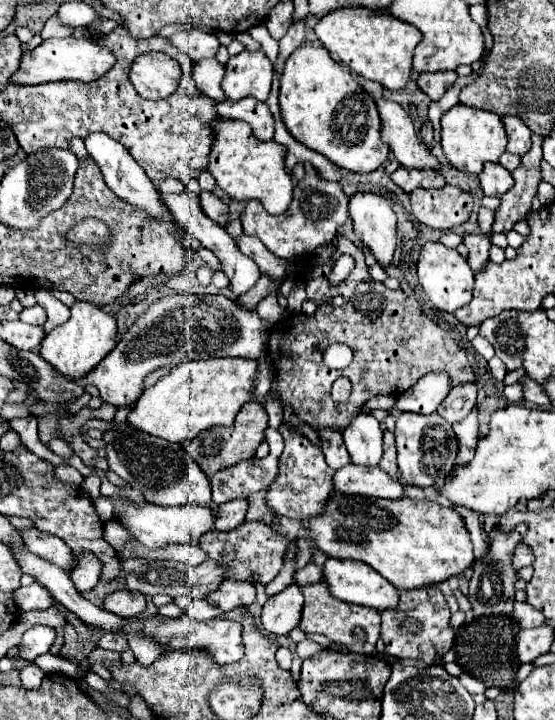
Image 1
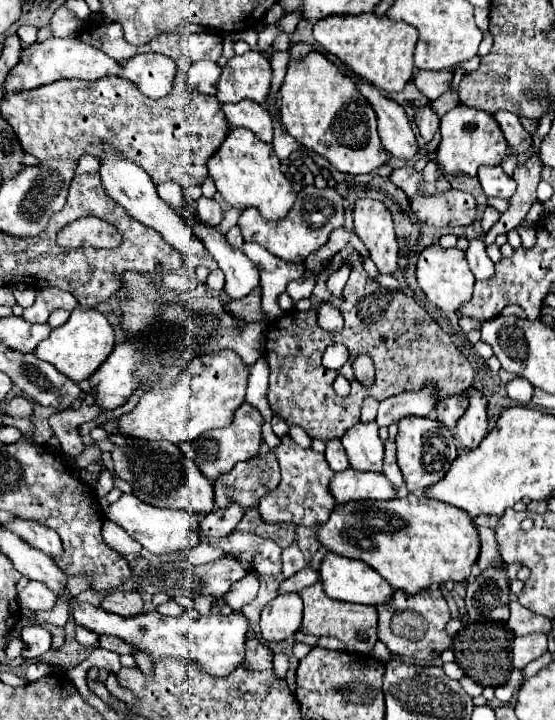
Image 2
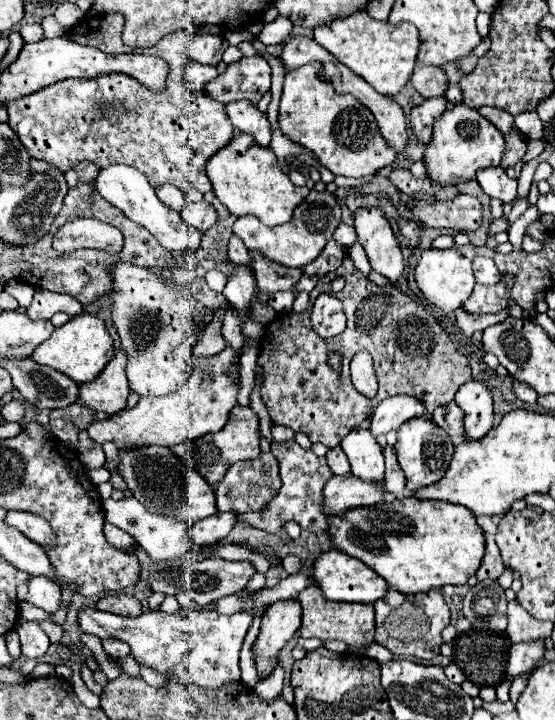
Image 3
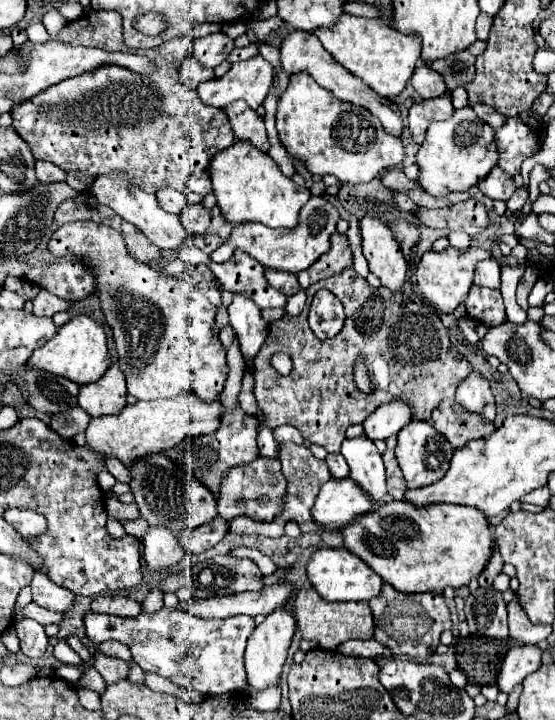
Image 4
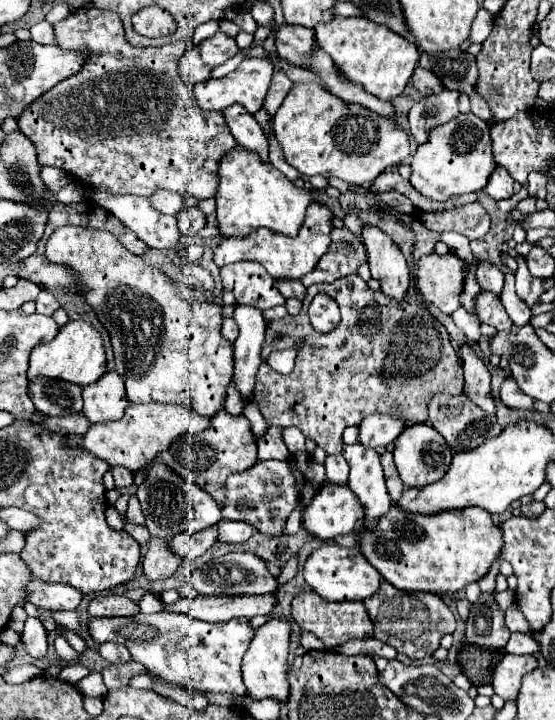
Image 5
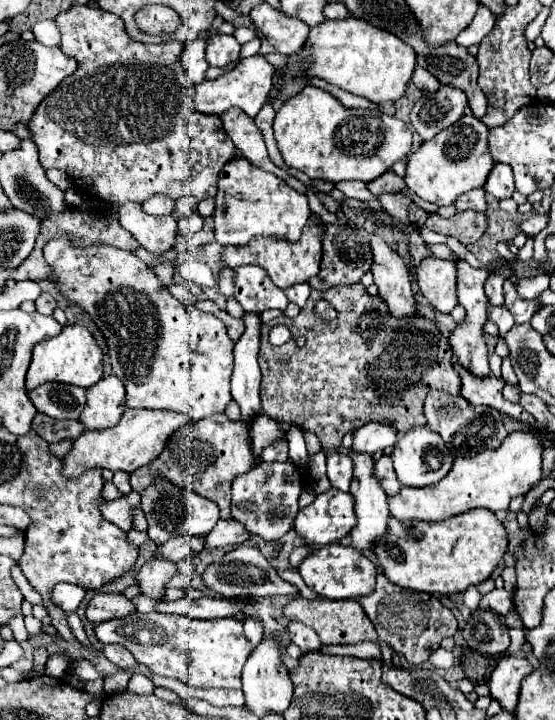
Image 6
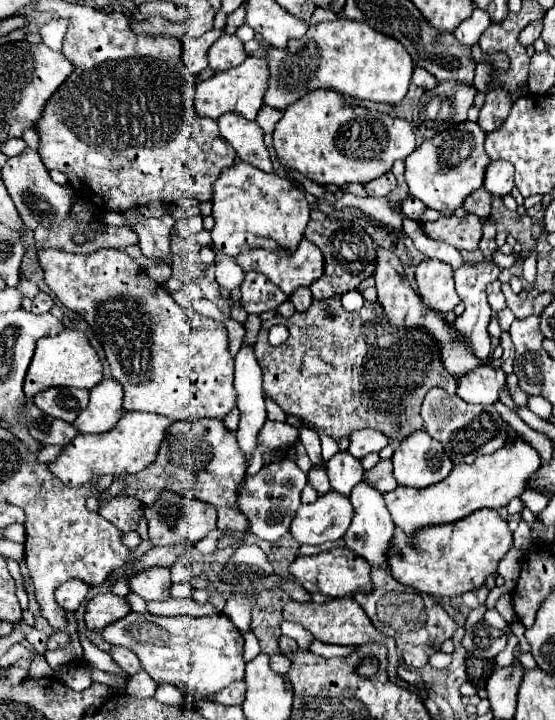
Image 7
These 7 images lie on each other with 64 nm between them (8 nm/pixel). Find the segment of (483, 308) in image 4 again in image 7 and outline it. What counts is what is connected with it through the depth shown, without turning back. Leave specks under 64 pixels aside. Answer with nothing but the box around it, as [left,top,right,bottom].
[496,307,515,332]

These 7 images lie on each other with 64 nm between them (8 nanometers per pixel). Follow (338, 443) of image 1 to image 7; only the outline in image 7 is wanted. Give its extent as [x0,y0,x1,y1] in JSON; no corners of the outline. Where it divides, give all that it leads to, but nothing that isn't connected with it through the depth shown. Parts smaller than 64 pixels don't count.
[326,452,364,496]

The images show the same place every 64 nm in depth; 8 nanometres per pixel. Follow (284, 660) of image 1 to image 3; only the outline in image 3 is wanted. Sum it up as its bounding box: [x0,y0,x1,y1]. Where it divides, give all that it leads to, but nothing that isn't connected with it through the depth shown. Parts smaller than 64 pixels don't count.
[256,662,285,700]

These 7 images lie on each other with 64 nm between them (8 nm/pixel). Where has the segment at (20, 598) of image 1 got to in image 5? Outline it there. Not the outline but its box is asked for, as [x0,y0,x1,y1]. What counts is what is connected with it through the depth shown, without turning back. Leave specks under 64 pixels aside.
[26,580,82,610]

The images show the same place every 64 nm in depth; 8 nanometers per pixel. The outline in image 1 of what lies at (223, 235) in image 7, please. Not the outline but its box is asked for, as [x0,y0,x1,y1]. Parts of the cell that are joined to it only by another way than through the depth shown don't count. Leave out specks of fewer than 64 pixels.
[208,118,292,214]

